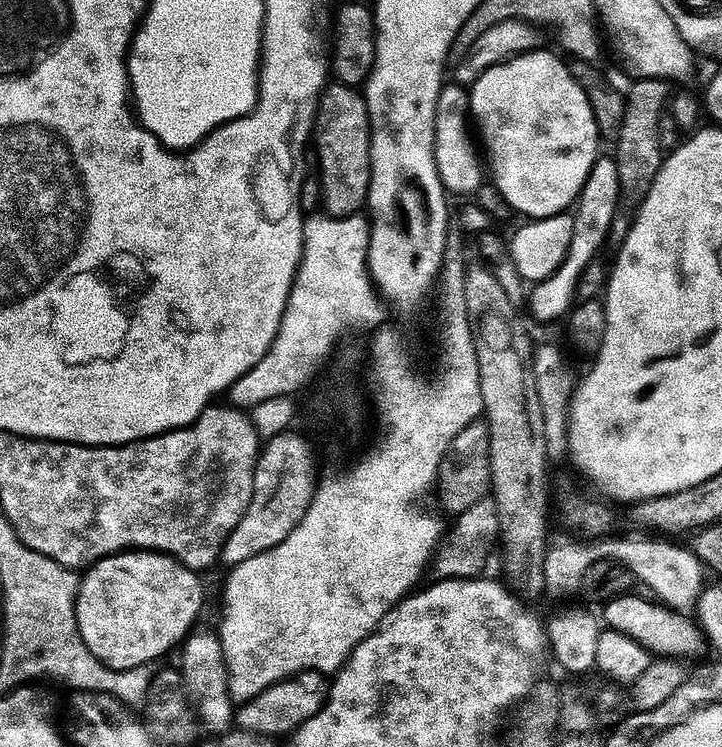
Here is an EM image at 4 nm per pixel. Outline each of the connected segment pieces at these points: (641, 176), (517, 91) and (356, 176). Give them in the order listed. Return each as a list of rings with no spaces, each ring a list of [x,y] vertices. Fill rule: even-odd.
[[[637,80],[626,88],[626,122],[622,122],[622,134],[614,141],[614,159],[618,166],[621,182],[621,198],[615,211],[612,229],[607,243],[619,246],[626,242],[650,190],[654,190],[654,182],[662,170],[666,159],[666,151],[660,145],[660,123],[666,120],[666,109],[670,104],[670,84],[667,80]]]
[[[531,51],[494,65],[470,88],[470,116],[486,153],[491,183],[493,180],[501,198],[514,211],[528,216],[524,218],[529,221],[567,213],[577,203],[602,152],[602,137],[594,122],[594,110],[590,110],[590,102],[582,86],[578,86],[571,67],[542,51]]]
[[[329,83],[316,111],[314,148],[320,155],[323,211],[330,216],[359,216],[365,211],[372,185],[372,123],[363,91]]]

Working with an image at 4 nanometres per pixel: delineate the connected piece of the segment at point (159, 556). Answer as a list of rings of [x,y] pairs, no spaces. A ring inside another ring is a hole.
[[[133,550],[131,552],[122,552],[118,555],[108,556],[105,560],[100,560],[83,573],[80,582],[80,593],[76,599],[76,617],[78,618],[78,630],[80,631],[82,642],[86,642],[90,654],[94,654],[94,658],[98,658],[98,662],[102,662],[119,672],[129,672],[132,669],[153,665],[154,661],[160,659],[174,648],[176,650],[197,627],[196,622],[204,608],[204,586],[201,580],[203,579],[199,573],[177,562],[172,556],[167,556],[161,552]]]

